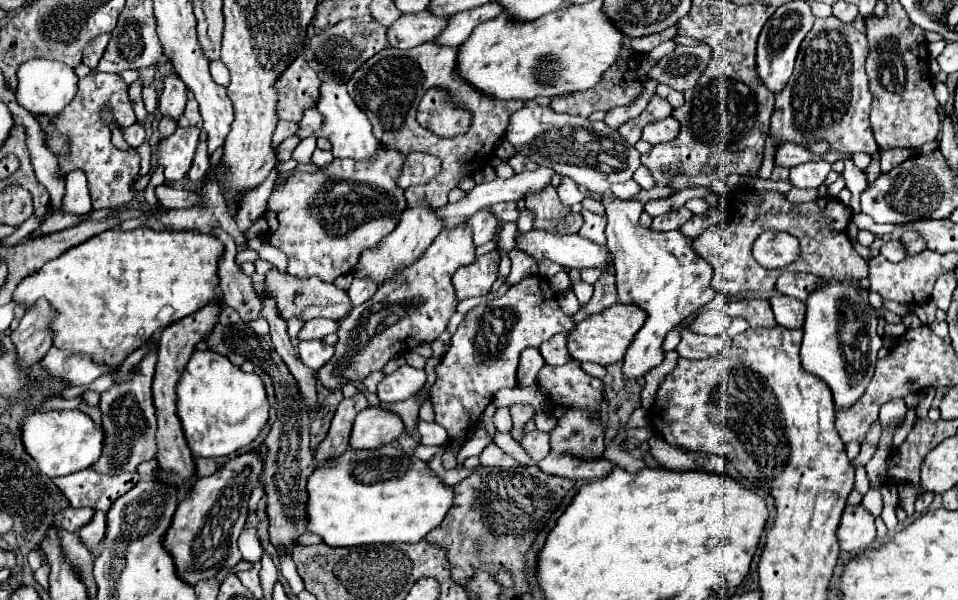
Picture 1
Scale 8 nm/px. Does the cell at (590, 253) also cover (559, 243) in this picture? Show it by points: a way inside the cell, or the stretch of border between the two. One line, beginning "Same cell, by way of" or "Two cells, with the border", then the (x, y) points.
Same cell, by way of (575, 252)

